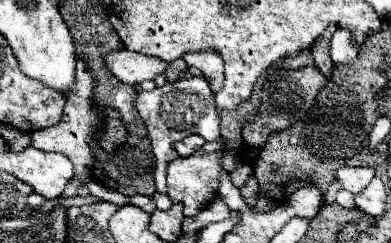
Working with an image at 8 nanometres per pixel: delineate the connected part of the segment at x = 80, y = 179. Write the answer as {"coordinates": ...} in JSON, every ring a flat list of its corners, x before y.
{"coordinates":[[77,61,77,71,75,71,75,85,65,93,67,97,67,103,65,103,65,109,63,109,63,117,57,125,53,127,47,127,47,129,39,129,33,133,33,147,37,149,55,149,57,153,63,153,71,159,71,163,75,165,75,179,65,187,63,191,63,197,73,197,77,193,77,187,79,185,87,185,89,183,89,165,93,165,93,153,91,153,91,147,89,147,89,133,95,133,95,127,97,127,97,113,95,113,95,107,93,107,93,79,91,79,91,73,85,65,85,61]]}

